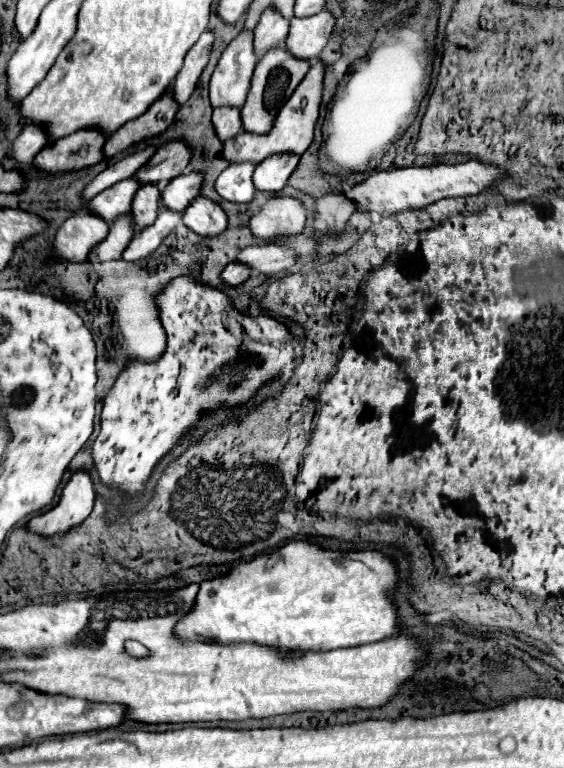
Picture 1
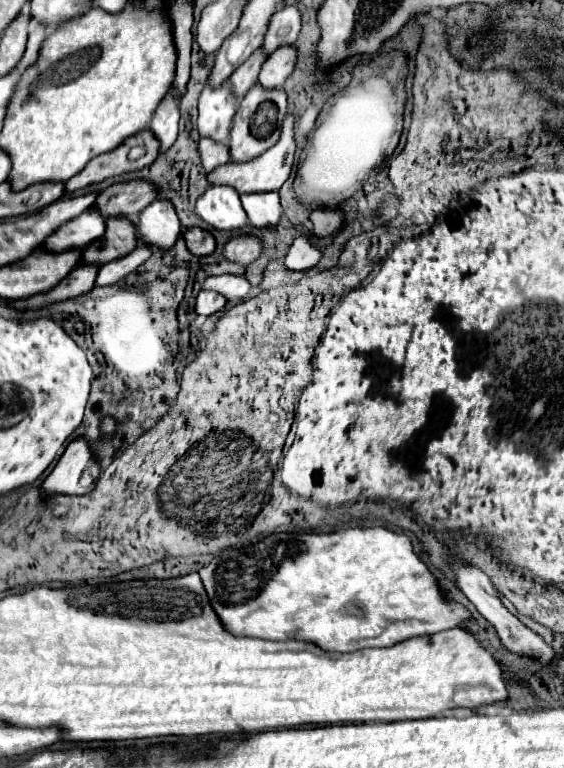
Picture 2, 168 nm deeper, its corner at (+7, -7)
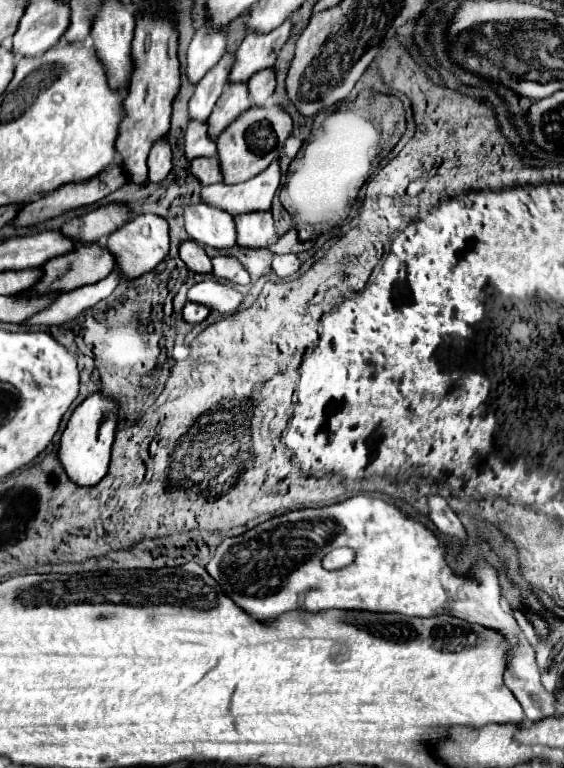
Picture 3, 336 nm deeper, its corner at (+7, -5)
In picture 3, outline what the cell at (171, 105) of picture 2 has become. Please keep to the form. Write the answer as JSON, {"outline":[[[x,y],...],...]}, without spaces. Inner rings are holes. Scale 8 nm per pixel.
{"outline":[[[161,140],[161,144],[153,146],[153,152],[149,154],[149,182],[159,184],[167,178],[171,172],[171,148],[167,140]]]}

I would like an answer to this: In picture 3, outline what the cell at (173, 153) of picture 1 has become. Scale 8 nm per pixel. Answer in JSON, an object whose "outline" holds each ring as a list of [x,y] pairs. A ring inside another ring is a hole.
{"outline":[[[113,204],[101,206],[87,216],[79,216],[63,224],[61,234],[71,238],[75,244],[95,244],[109,236],[109,232],[115,232],[125,224],[129,216],[121,212],[121,208],[113,208]]]}

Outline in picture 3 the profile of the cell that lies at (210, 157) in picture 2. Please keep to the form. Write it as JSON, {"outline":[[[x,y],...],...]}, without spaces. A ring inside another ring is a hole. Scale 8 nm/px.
{"outline":[[[197,158],[191,162],[191,174],[201,182],[201,186],[209,186],[209,184],[217,184],[221,182],[221,172],[219,172],[219,164],[217,158]]]}

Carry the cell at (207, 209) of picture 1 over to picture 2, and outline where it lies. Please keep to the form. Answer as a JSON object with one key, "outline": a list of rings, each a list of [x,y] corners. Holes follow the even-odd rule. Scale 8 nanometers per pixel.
{"outline":[[[191,226],[183,232],[183,238],[187,242],[187,248],[197,254],[197,256],[207,256],[215,250],[217,242],[215,242],[215,236],[205,230],[205,228],[197,228],[197,226]]]}

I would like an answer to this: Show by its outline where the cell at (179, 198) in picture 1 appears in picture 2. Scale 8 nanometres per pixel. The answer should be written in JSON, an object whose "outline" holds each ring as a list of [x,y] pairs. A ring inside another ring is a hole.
{"outline":[[[155,198],[137,220],[139,238],[147,244],[155,244],[159,248],[171,248],[181,234],[181,222],[175,212],[173,202],[167,198]]]}

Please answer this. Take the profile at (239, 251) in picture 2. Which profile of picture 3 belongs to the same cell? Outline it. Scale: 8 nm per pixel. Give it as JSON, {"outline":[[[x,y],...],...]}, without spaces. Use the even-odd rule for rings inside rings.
{"outline":[[[217,256],[217,258],[213,258],[213,276],[223,278],[223,280],[233,282],[233,284],[239,284],[239,286],[249,284],[247,270],[231,256]]]}

